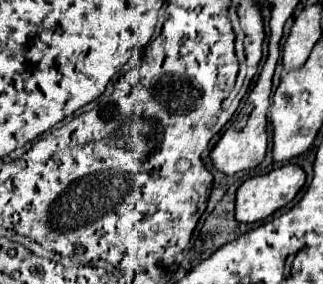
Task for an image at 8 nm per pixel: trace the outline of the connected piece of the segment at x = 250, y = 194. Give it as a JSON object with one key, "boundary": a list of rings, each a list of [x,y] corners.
{"boundary":[[[287,163],[283,167],[277,167],[265,175],[249,177],[241,183],[237,189],[237,201],[235,201],[235,219],[241,223],[255,223],[269,215],[273,215],[277,209],[285,207],[293,197],[299,193],[299,189],[305,185],[305,171],[299,165]]]}

